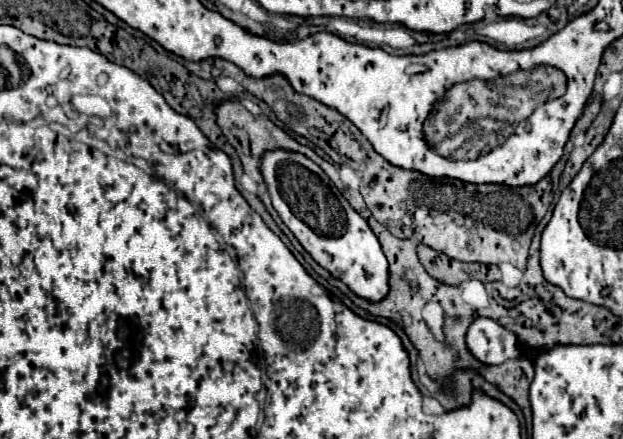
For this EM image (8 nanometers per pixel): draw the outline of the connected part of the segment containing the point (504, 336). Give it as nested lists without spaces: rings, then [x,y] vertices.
[[[477,318],[469,326],[467,346],[485,364],[503,364],[520,355],[517,336],[489,318]]]

